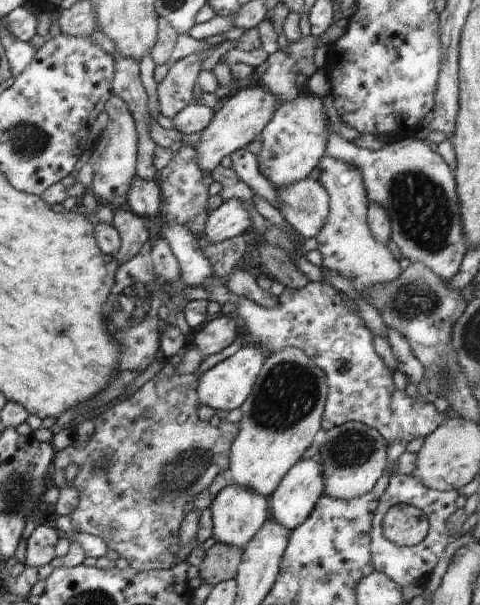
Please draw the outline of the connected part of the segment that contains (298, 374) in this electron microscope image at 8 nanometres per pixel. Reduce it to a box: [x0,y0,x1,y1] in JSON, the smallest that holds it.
[228,347,328,498]

